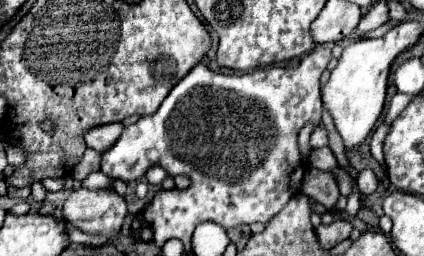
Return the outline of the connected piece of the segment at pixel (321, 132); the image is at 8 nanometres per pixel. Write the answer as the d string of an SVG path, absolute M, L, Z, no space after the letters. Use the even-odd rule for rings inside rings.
M318 126L314 132L312 132L312 138L310 138L310 146L312 148L320 148L320 146L328 146L328 132L324 126Z

